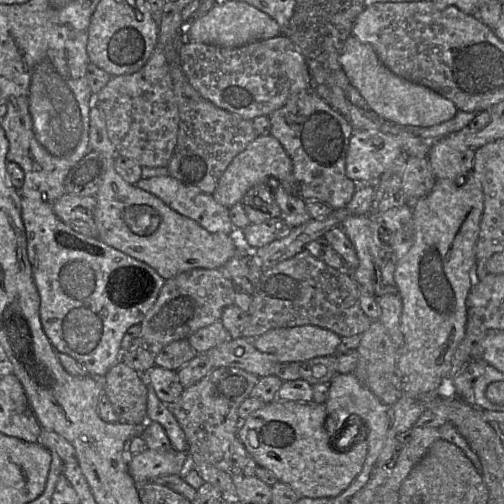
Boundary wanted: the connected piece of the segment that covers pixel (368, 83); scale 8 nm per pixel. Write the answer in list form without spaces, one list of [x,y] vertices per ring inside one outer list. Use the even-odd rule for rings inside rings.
[[[352,34],[346,40],[344,50],[340,56],[340,63],[350,84],[357,88],[369,108],[388,121],[400,124],[406,128],[432,127],[452,119],[458,111],[452,101],[444,98],[432,89],[394,74],[380,61],[370,44],[361,42]]]

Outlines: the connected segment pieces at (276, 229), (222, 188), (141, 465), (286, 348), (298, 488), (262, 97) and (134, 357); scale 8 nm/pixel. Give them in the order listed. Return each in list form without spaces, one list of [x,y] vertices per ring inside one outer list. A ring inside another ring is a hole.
[[[281,217],[271,218],[263,223],[250,223],[243,229],[234,229],[231,236],[234,241],[240,239],[254,248],[262,248],[274,240],[281,239],[288,235],[291,227]]]
[[[271,134],[259,135],[254,141],[236,155],[226,170],[218,180],[216,189],[212,194],[215,201],[227,208],[232,207],[236,203],[240,203],[246,192],[253,186],[261,183],[267,183],[268,178],[274,177],[279,181],[279,184],[290,194],[300,196],[298,183],[293,175],[293,163],[289,155],[281,143]]]
[[[148,449],[133,454],[128,463],[129,473],[137,485],[152,482],[161,475],[181,475],[188,454],[174,449],[164,452]]]
[[[316,325],[277,328],[256,337],[253,345],[275,356],[278,363],[302,363],[317,357],[334,355],[341,336]]]
[[[275,400],[245,419],[239,417],[237,437],[259,466],[267,468],[279,481],[290,485],[299,494],[300,499],[303,497],[333,498],[343,493],[362,471],[368,453],[368,441],[367,432],[364,431],[362,436],[355,431],[357,426],[349,423],[345,424],[340,431],[336,431],[334,426],[334,435],[331,435],[326,428],[327,418],[325,403]],[[351,430],[355,435],[352,435],[348,443],[340,445],[341,440],[346,441],[349,437],[349,434],[346,434],[342,439],[343,434]]]
[[[282,33],[240,47],[183,40],[180,61],[189,83],[203,98],[246,120],[268,116],[284,106],[294,95],[313,89],[305,57]]]
[[[194,268],[165,281],[153,307],[141,322],[141,331],[121,360],[138,373],[155,366],[159,352],[171,342],[187,339],[199,329],[220,321],[224,309],[235,305],[235,285],[220,269]]]

